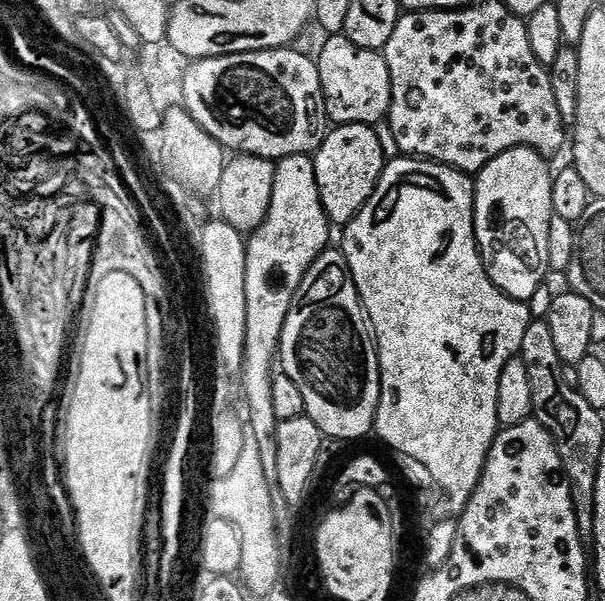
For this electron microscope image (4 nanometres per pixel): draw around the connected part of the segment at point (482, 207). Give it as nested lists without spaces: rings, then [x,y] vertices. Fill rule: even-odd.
[[[512,148],[503,154],[499,154],[481,172],[475,176],[475,195],[473,197],[473,225],[477,231],[477,249],[481,251],[481,264],[487,270],[491,282],[503,290],[513,300],[532,301],[532,296],[541,288],[545,280],[545,272],[550,271],[549,255],[547,254],[547,238],[551,234],[551,222],[553,221],[553,207],[551,206],[551,186],[553,185],[554,169],[549,169],[550,161],[537,152],[534,148]]]

